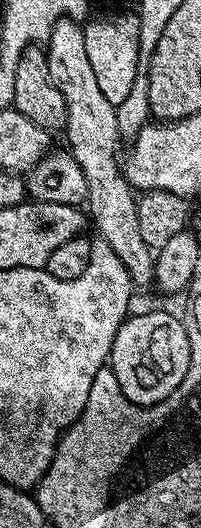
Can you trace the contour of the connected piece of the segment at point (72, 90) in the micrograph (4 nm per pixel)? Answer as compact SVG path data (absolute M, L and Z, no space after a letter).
M76 19L57 21L47 41L46 62L50 67L51 82L58 87L66 103L63 132L69 135L68 151L72 152L75 162L79 162L83 178L87 178L88 219L97 227L96 235L119 254L134 285L148 285L153 278L155 256L143 242L143 234L139 234L138 197L133 185L125 178L119 152L117 156L117 143L122 139L117 110L114 104L107 102L107 98L103 98L103 90L99 90L99 82L95 82L95 70L91 70L87 58L85 29Z

